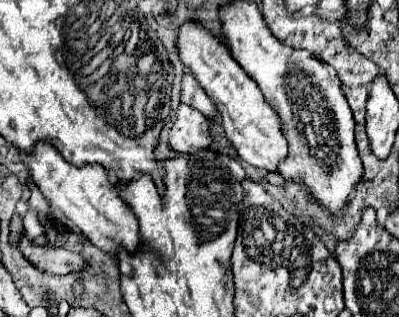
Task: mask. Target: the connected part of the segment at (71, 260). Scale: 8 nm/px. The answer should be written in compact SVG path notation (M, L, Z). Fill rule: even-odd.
M21 237L19 249L23 255L43 273L53 273L53 275L69 275L69 273L79 273L87 267L87 261L79 253L63 251L63 249L45 249L31 245L27 237Z

